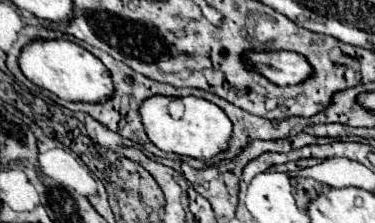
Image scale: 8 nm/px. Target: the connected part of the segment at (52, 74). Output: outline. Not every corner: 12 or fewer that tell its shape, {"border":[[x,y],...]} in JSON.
{"border":[[34,41],[20,69],[64,101],[106,103],[106,65],[72,41]]}

